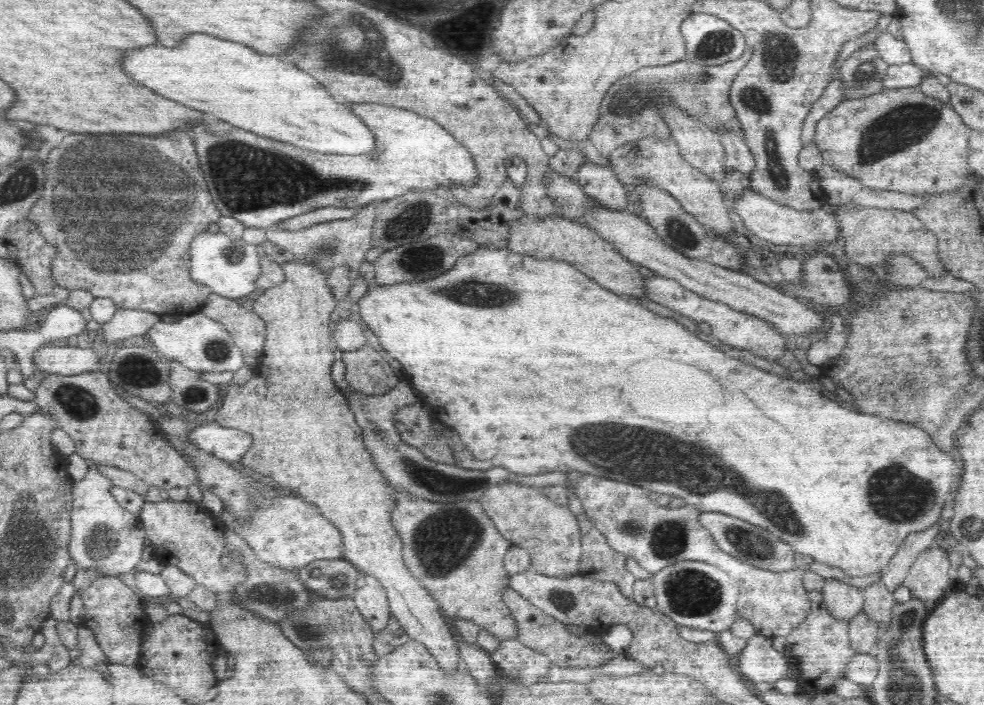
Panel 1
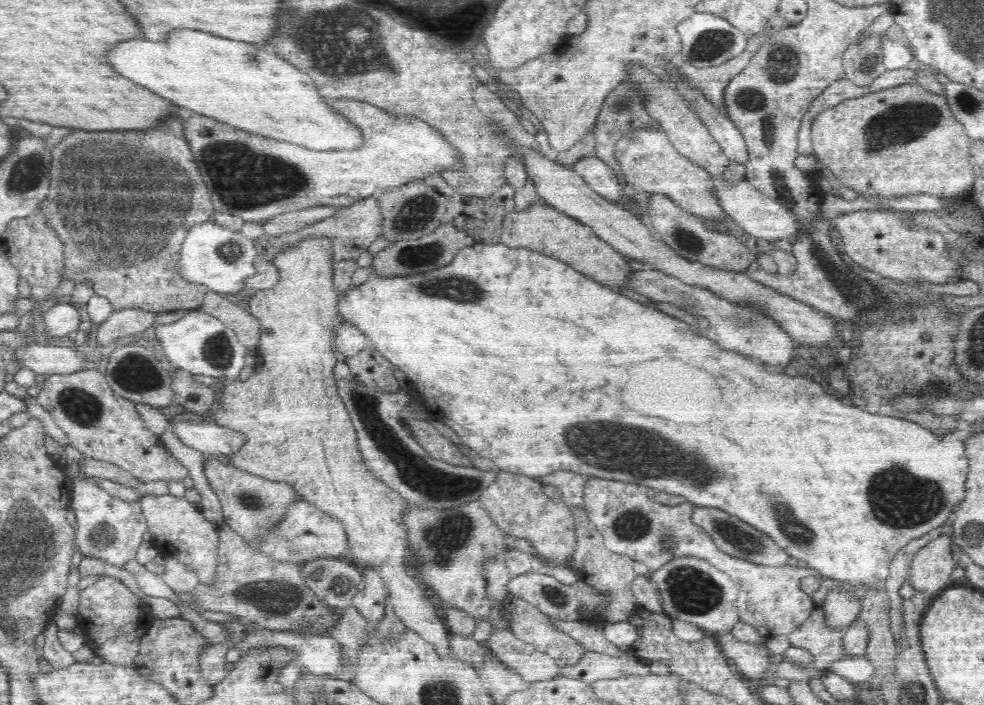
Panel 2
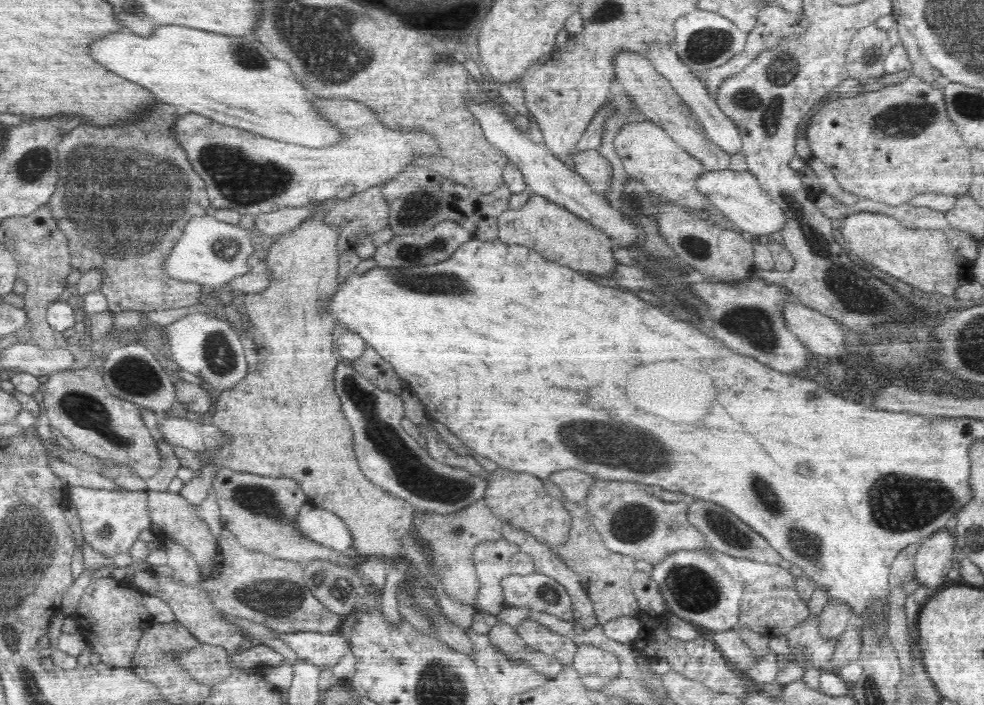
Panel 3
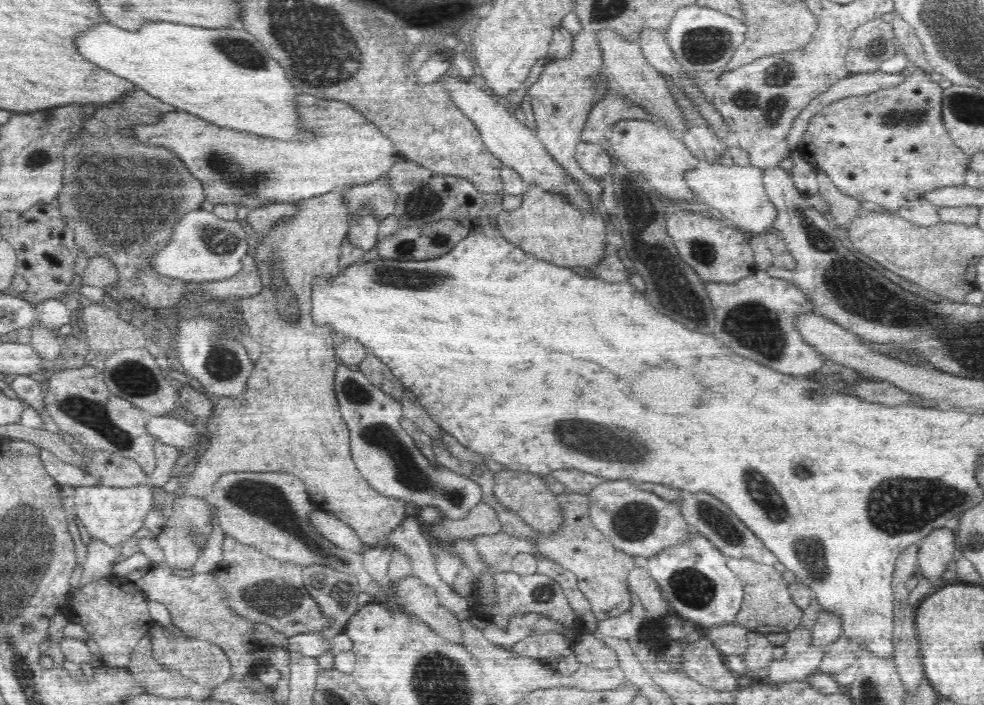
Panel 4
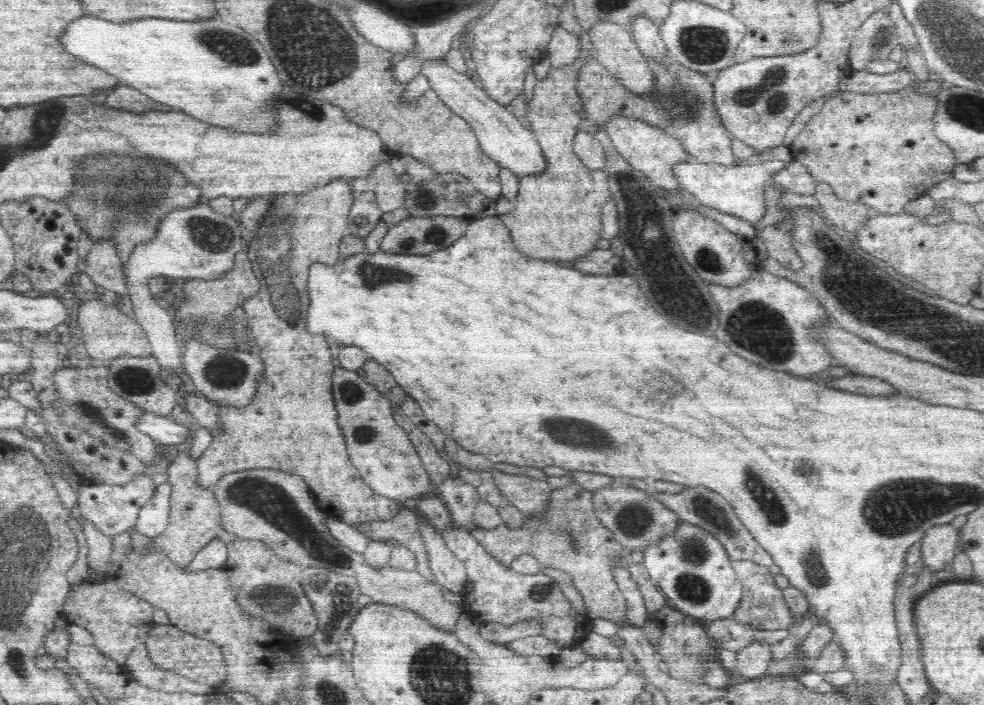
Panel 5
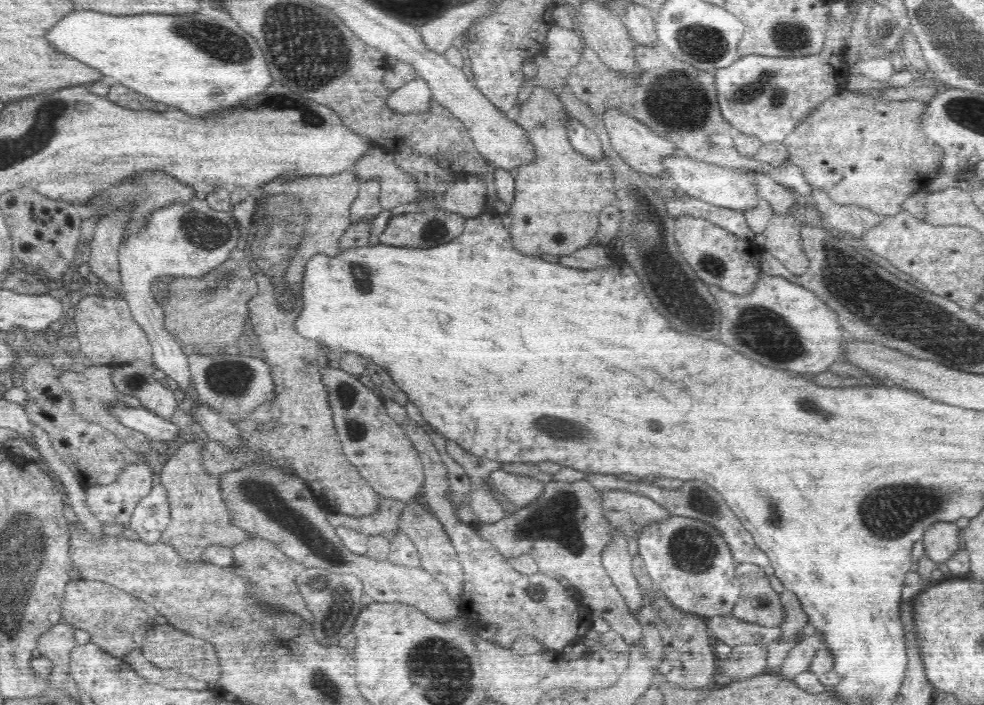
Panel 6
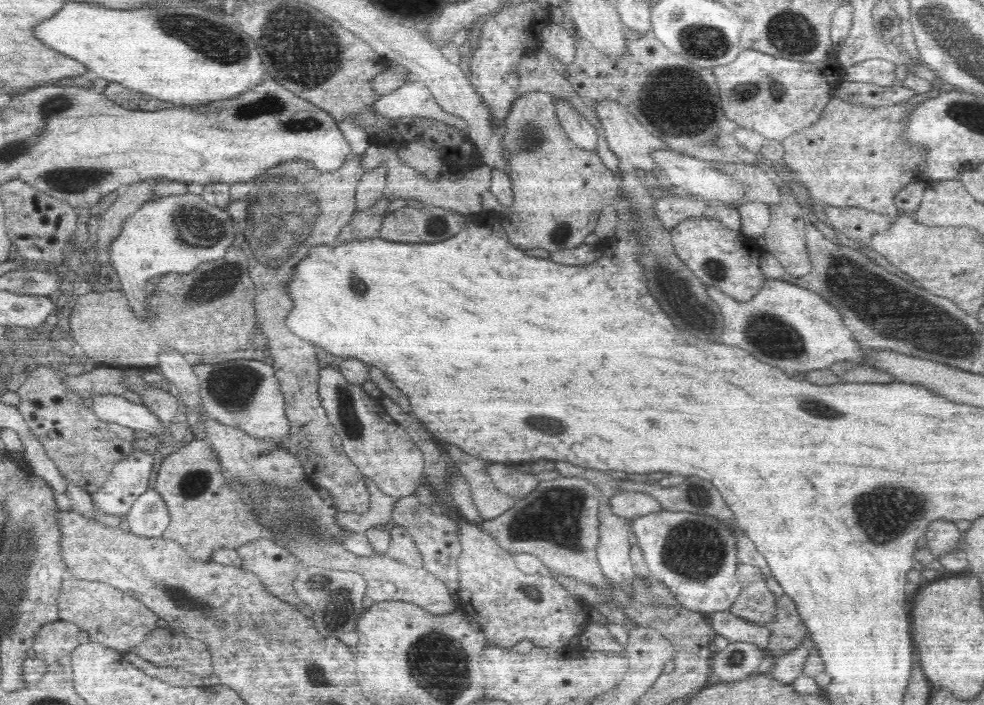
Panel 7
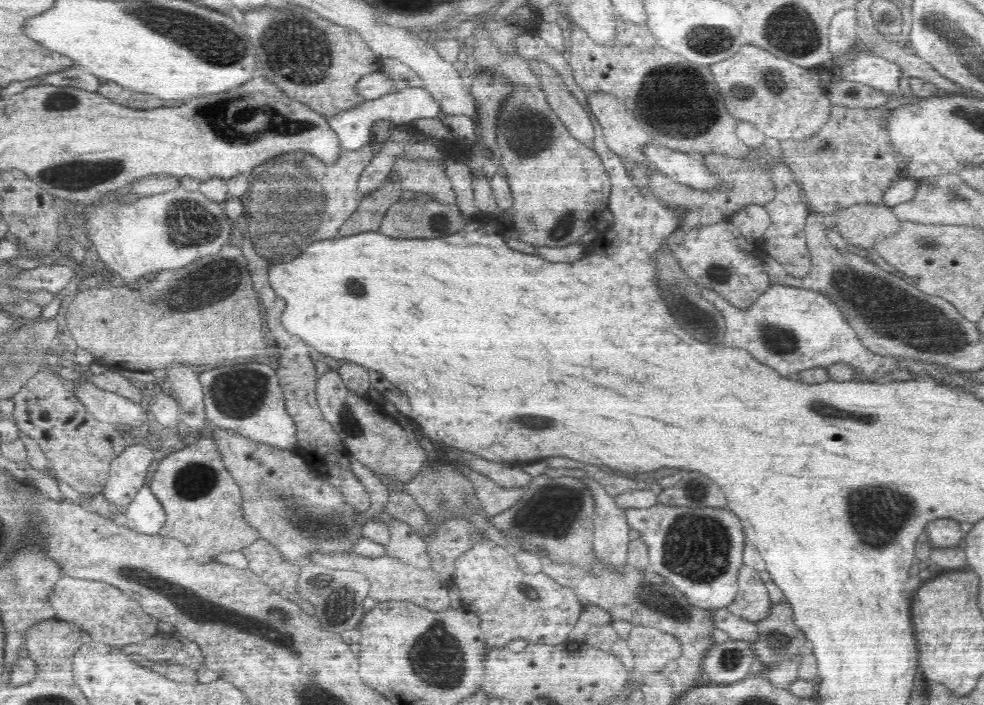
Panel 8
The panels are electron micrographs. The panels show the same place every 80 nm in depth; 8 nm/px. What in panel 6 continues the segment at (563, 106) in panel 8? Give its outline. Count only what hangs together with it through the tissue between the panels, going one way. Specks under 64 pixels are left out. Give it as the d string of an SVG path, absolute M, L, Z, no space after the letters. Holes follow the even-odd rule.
M568 117L565 122L568 122L566 124L566 127L568 127L566 128L566 134L568 134L569 142L576 152L595 162L605 158L603 145L592 130L582 125L574 117Z

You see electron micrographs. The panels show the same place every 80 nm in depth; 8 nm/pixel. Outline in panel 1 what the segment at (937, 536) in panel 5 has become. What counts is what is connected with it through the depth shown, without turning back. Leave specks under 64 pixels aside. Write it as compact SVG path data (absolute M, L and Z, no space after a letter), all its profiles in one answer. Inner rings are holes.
M934 545L923 550L914 560L902 585L927 606L937 605L954 584L952 564L946 549Z

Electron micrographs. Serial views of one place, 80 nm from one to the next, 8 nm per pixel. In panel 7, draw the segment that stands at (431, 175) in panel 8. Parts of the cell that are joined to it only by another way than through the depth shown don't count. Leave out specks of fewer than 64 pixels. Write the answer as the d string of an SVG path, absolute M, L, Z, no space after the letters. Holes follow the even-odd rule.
M368 145L364 155L361 156L361 164L364 172L380 168L384 164L387 165L386 187L382 198L387 198L391 202L400 198L418 200L425 206L452 209L467 217L482 211L482 199L480 196L484 192L490 191L491 188L491 172L493 169L482 163L467 169L464 178L460 178L460 180L451 180L445 174L440 174L432 181L432 179L422 175L420 171L406 166L396 148Z

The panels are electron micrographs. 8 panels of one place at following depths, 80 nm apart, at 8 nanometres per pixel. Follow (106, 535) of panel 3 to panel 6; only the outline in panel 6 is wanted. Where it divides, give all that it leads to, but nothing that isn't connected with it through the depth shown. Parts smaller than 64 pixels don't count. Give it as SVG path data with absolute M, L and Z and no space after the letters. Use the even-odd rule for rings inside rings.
M142 459L136 463L126 465L116 480L110 484L93 485L86 487L86 503L90 506L90 511L94 517L102 524L119 524L128 527L131 514L137 507L137 502L150 494L152 490L152 470L150 466Z

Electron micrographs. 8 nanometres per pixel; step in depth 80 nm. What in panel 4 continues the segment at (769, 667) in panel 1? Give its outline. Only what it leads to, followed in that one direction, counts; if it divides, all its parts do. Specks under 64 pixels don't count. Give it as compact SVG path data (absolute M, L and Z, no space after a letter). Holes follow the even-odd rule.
M726 624L726 626L718 626L708 628L706 636L720 650L724 656L735 654L744 656L748 648L748 630L738 624Z

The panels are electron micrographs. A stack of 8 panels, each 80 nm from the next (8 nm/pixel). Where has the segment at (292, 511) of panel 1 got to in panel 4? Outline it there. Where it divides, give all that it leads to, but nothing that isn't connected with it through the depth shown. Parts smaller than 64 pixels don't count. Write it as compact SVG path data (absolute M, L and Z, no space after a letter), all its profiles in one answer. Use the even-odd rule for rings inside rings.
M315 509L310 514L310 523L320 535L341 549L361 554L366 549L356 531L330 512Z

